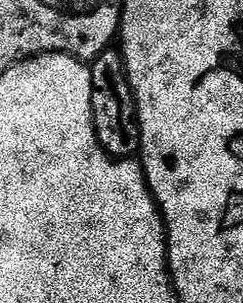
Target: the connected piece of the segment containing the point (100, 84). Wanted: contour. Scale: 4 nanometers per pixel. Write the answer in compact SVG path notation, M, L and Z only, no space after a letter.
M120 51L104 52L92 61L93 121L101 149L115 160L136 157L141 151L141 124L137 120L137 99L127 78L125 59Z

